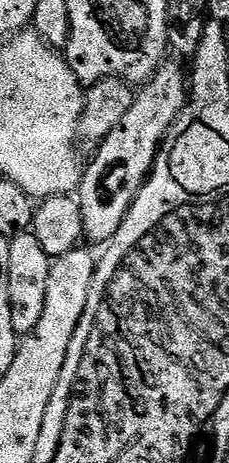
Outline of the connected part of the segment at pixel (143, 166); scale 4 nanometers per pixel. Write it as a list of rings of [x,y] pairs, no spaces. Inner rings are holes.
[[[172,60],[164,61],[158,72],[145,83],[142,83],[141,89],[135,95],[133,108],[125,112],[121,124],[105,136],[103,142],[98,143],[95,159],[91,163],[86,163],[83,179],[79,182],[77,197],[81,216],[83,217],[83,232],[86,241],[110,243],[111,237],[121,228],[129,208],[135,203],[135,197],[139,194],[139,189],[147,183],[151,177],[151,168],[155,164],[155,158],[159,154],[159,148],[163,145],[170,129],[175,125],[175,121],[182,114],[189,101],[189,78],[177,63]]]

